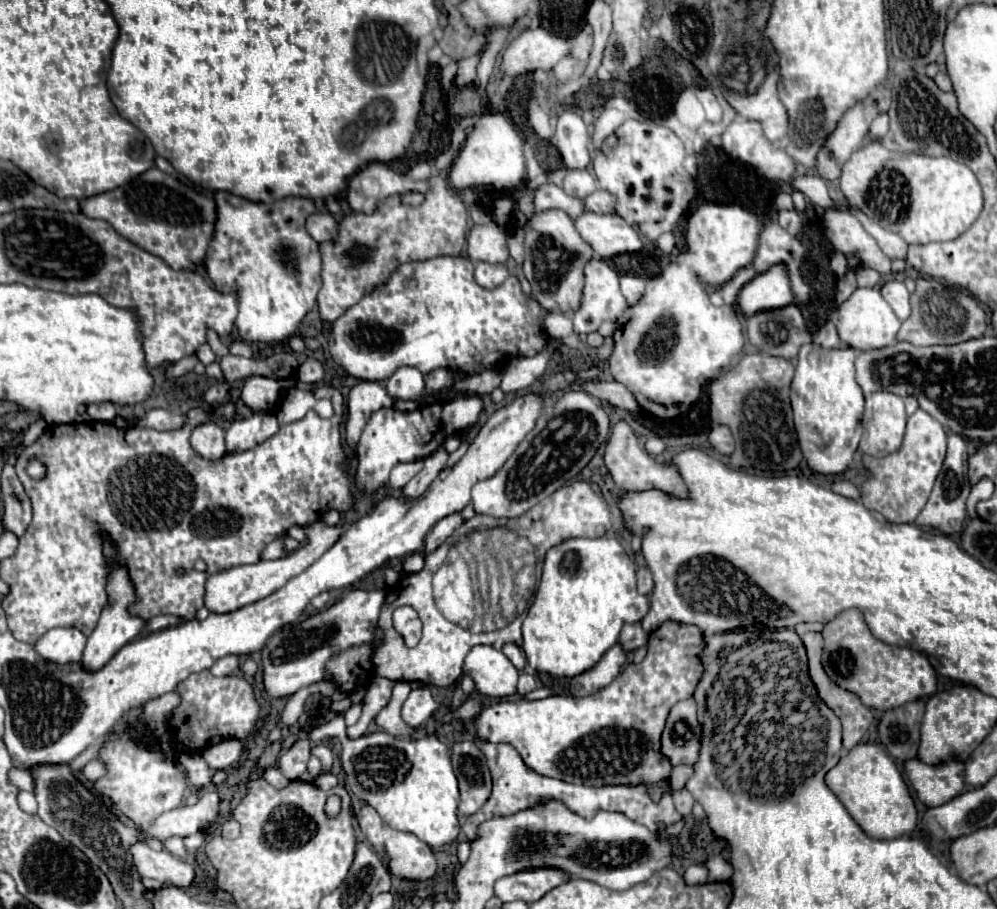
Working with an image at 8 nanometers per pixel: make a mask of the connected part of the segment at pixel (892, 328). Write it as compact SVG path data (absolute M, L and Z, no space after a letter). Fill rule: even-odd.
M856 288L848 300L838 306L838 334L840 338L856 350L872 350L892 346L900 328L900 320L890 310L886 300L880 294L880 288Z

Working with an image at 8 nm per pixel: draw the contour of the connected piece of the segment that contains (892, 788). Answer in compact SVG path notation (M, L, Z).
M878 744L854 746L854 750L840 758L838 766L828 770L826 786L838 796L848 814L858 822L858 826L862 826L866 834L870 834L870 838L898 838L916 828L918 816L908 786L894 760Z

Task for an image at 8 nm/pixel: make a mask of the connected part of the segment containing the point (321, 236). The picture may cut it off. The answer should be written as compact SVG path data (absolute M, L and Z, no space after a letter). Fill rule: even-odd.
M318 212L306 220L306 230L316 242L328 242L338 236L338 222L330 212Z

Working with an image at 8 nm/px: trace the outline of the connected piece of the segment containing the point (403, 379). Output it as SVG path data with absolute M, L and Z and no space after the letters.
M398 368L386 380L386 390L394 400L416 400L424 394L424 376L416 368Z

